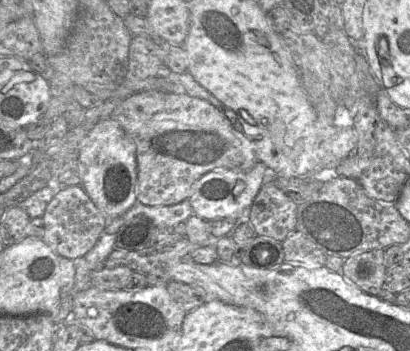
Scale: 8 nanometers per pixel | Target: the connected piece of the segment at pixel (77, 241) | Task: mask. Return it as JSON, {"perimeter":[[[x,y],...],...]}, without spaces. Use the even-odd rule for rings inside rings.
{"perimeter":[[[81,185],[60,188],[42,216],[42,240],[60,257],[77,261],[86,255],[105,232],[108,217],[90,199]]]}

